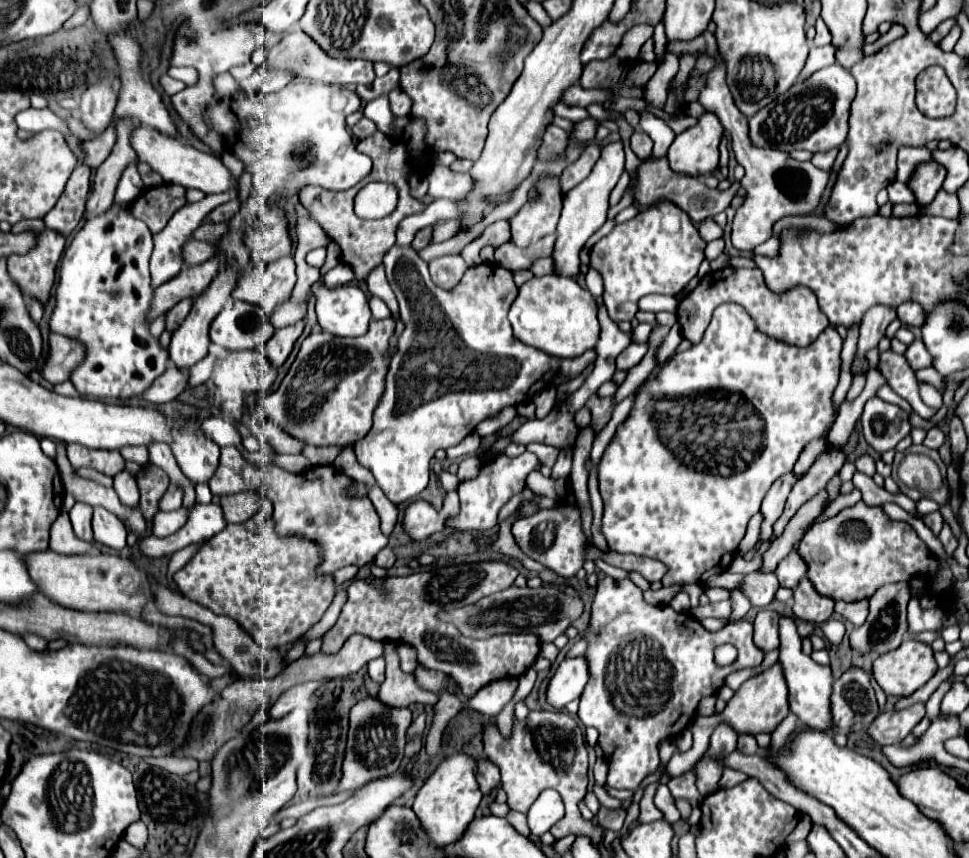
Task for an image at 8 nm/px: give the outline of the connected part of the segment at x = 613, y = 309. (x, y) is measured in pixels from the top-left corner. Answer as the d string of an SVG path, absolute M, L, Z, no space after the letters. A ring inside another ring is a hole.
M669 200L641 210L633 220L617 224L611 236L605 236L591 248L591 264L605 280L603 302L615 322L633 320L639 298L645 294L677 296L703 262L705 240L699 236L691 218Z

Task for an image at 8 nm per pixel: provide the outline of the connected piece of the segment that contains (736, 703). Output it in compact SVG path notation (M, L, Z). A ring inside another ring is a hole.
M775 662L765 672L749 678L741 684L741 688L735 692L735 696L727 702L725 710L715 716L695 716L691 722L691 732L713 732L715 724L729 722L739 734L759 734L759 732L771 732L775 726L789 714L787 704L787 684L783 676L783 668L779 662Z

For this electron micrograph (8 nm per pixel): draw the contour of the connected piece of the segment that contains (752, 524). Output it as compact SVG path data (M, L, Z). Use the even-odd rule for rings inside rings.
M755 514L751 520L749 520L749 526L747 526L747 534L745 538L741 540L739 544L739 556L745 556L749 550L753 550L759 542L759 524L761 524L761 516Z

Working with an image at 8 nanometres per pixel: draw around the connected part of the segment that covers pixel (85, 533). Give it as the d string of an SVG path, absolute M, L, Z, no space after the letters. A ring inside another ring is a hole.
M77 502L77 504L69 510L69 518L71 518L71 524L73 524L73 532L75 532L81 540L85 540L85 542L93 542L91 514L93 514L93 508L87 506L87 504L81 504L81 502Z

